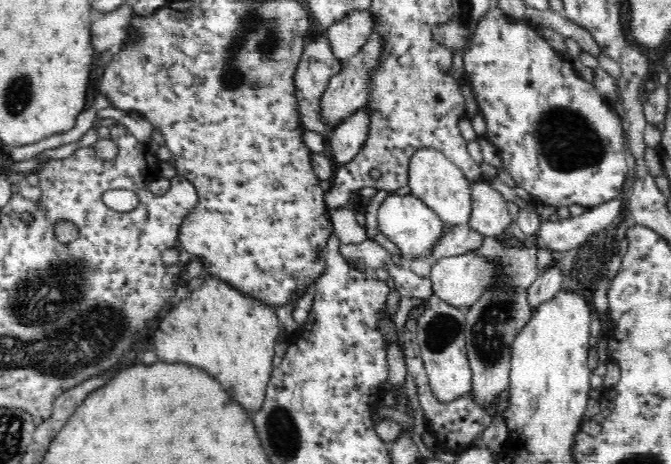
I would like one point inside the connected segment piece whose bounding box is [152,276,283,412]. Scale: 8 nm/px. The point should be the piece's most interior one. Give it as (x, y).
(233, 336)

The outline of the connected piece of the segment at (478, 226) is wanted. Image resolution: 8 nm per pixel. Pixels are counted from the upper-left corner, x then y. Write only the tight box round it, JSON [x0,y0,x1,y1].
[467,180,512,237]

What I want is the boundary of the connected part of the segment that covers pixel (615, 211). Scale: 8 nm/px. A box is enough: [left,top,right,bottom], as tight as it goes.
[536,198,624,253]

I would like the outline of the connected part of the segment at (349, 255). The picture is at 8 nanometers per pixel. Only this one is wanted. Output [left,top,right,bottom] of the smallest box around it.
[339,239,389,270]

